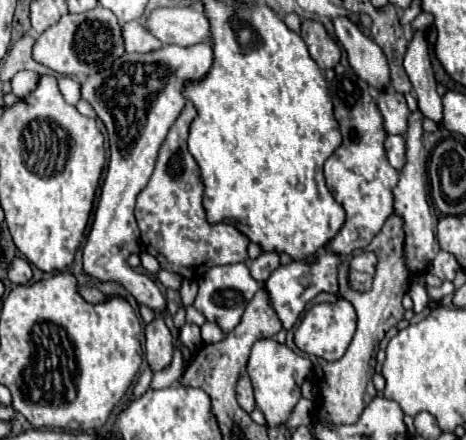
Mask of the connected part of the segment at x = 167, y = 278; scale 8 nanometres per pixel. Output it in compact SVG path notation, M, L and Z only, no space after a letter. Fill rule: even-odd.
M160 270L158 272L158 280L166 286L166 288L174 288L174 290L178 290L180 288L180 284L182 284L182 276L180 274L176 274L176 272L168 272L168 270Z

